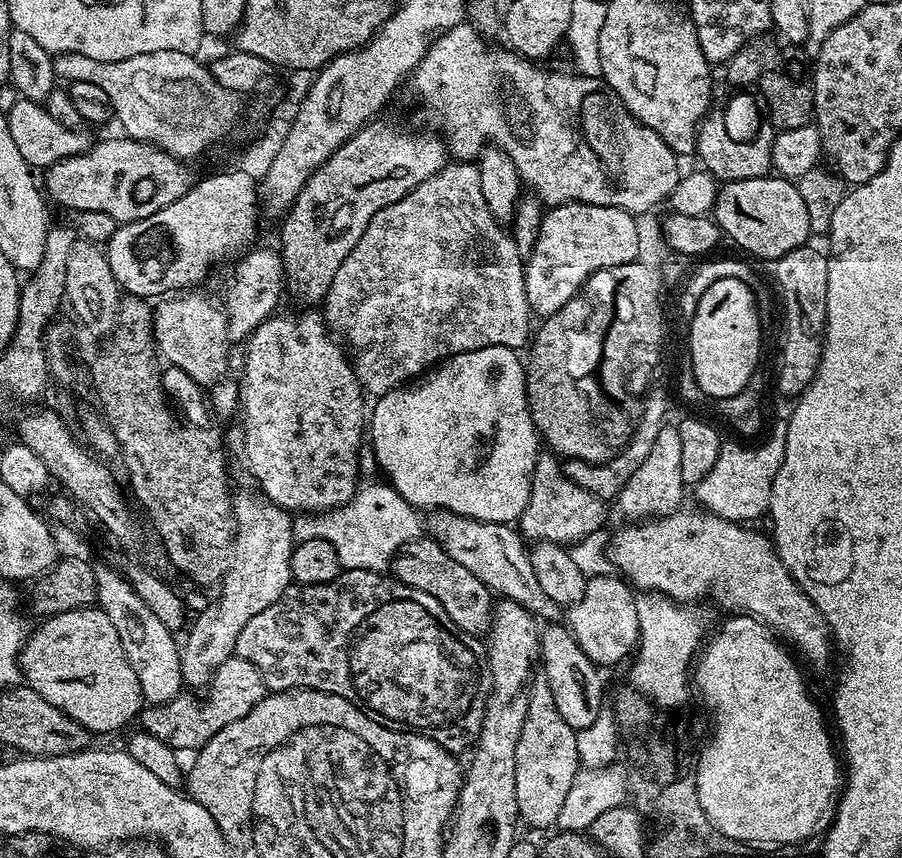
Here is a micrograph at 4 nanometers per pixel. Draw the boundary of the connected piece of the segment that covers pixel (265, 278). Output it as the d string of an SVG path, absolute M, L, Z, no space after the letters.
M253 247L239 257L236 269L232 272L232 281L224 292L222 307L228 313L229 341L247 341L248 336L263 320L277 311L276 303L282 296L282 285L285 283L284 263L280 261L279 251L268 248Z

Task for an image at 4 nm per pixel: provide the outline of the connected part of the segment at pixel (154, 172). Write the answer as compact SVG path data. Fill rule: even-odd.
M120 134L117 140L93 143L87 152L48 165L44 180L42 176L42 188L51 203L53 200L64 208L73 208L76 214L98 210L122 225L150 218L162 206L170 206L170 202L182 198L194 183L194 176L184 168L187 167L169 152Z

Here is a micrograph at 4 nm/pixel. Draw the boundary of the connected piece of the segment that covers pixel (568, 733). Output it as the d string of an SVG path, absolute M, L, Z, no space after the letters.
M535 673L529 684L526 721L515 751L515 797L520 820L532 828L552 828L557 823L568 791L582 766L576 733L563 721L544 674Z

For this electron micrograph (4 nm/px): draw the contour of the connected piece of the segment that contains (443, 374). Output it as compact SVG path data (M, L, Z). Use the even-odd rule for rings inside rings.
M482 346L478 350L460 352L456 356L450 356L435 371L428 374L433 374L433 376L425 375L415 382L409 382L398 388L391 388L385 396L379 397L375 401L376 405L373 408L371 405L370 408L370 445L374 455L376 455L377 469L388 475L386 477L387 483L417 510L423 509L422 506L425 504L425 509L428 510L453 512L459 516L474 518L482 522L515 525L523 511L526 510L527 503L530 502L532 475L534 474L536 457L542 448L527 406L527 378L525 373L526 364L517 349L506 346Z

